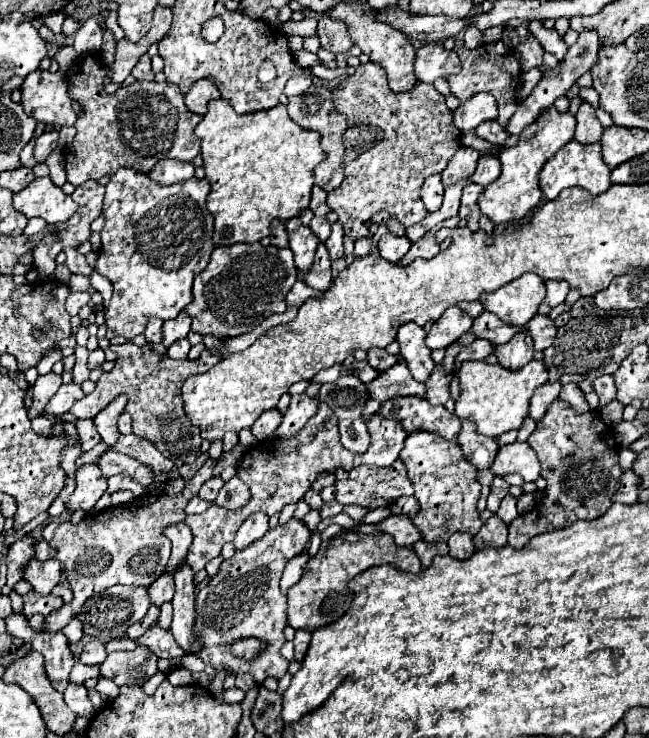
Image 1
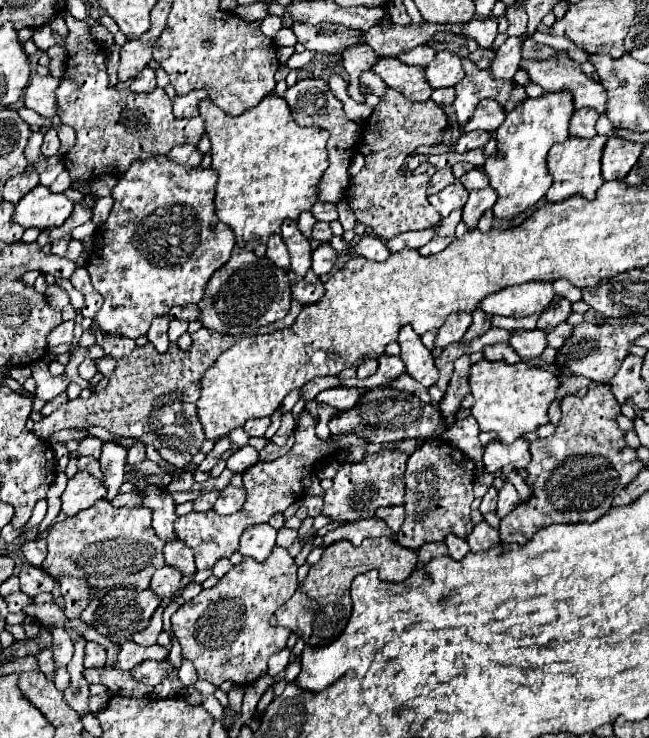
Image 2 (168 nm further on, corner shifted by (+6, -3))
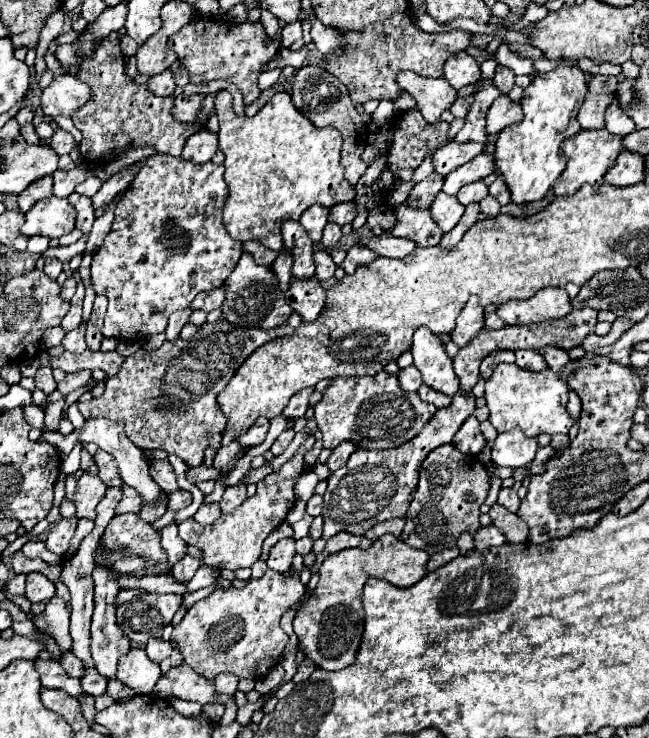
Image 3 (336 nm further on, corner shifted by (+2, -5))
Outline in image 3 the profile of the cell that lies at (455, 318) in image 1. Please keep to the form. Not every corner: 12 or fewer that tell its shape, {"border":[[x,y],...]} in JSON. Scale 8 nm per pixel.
{"border":[[472,297],[458,315],[452,341],[466,347],[484,329],[484,307]]}

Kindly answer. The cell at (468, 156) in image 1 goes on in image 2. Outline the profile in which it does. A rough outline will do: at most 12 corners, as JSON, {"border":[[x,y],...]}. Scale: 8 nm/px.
{"border":[[456,179],[428,201],[442,217],[466,203],[468,191]]}

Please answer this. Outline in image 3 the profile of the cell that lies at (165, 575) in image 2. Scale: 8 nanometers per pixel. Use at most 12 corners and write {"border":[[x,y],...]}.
{"border":[[184,555],[174,567],[176,581],[190,581],[200,567],[200,559]]}

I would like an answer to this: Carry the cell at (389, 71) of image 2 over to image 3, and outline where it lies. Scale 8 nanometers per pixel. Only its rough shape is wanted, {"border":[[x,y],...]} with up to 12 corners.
{"border":[[400,71],[398,83],[418,101],[432,125],[458,91],[442,77]]}

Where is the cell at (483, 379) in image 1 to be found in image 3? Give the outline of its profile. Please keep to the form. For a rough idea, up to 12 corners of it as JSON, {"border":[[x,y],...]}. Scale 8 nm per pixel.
{"border":[[500,363],[490,423],[528,437],[568,433],[568,385],[550,369]]}

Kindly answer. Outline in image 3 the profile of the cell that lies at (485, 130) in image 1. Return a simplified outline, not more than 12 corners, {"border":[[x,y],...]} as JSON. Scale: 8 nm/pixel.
{"border":[[456,141],[434,153],[434,173],[446,177],[482,151],[480,143]]}

